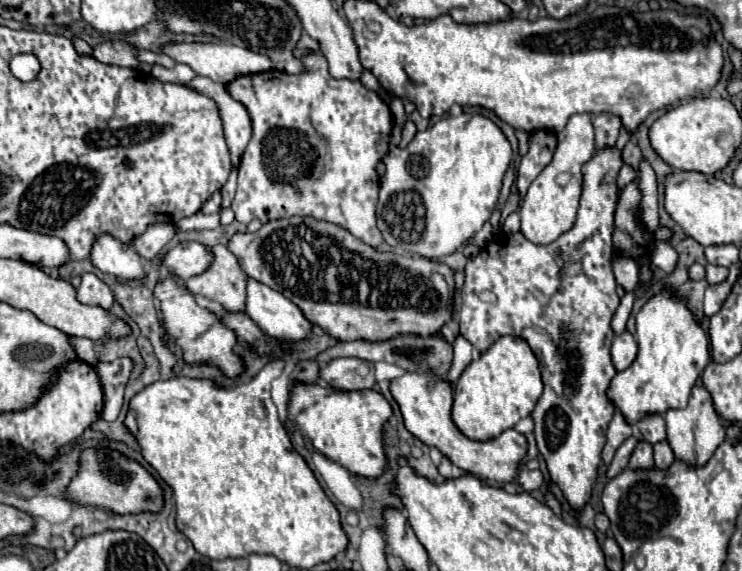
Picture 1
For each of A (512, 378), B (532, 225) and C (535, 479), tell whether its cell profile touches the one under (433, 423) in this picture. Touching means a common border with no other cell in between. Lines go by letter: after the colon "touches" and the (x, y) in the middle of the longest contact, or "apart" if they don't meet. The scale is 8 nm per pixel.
A: touches (465, 434)
B: apart
C: touches (518, 473)

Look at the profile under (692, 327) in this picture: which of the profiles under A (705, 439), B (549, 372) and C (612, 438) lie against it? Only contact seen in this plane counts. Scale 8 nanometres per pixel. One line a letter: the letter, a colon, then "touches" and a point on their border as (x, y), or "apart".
A: touches (685, 405)
B: touches (607, 395)
C: touches (624, 419)

